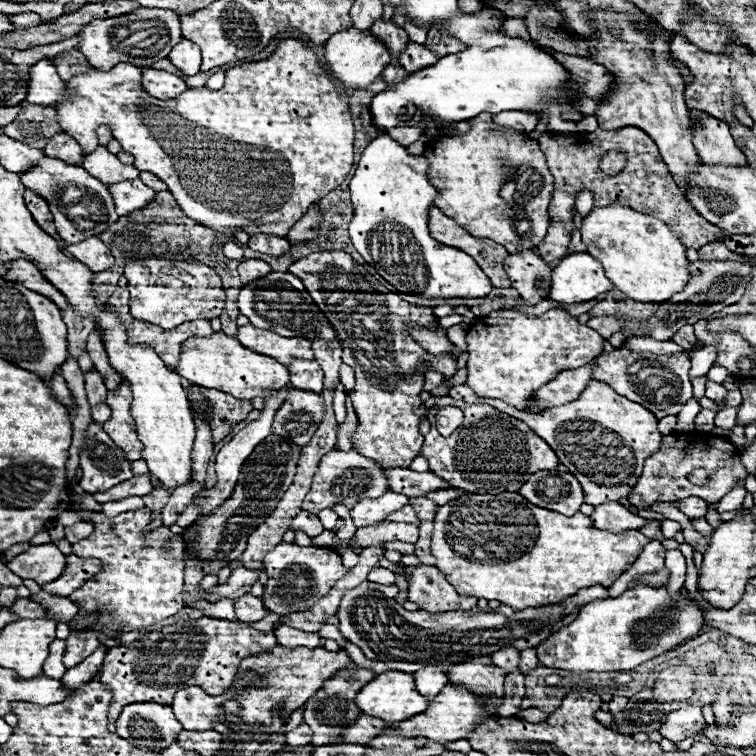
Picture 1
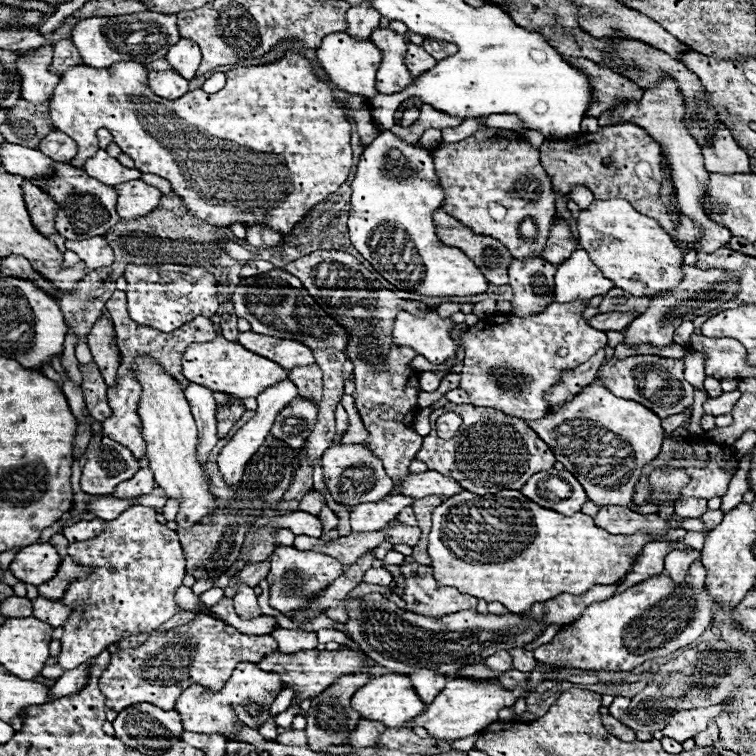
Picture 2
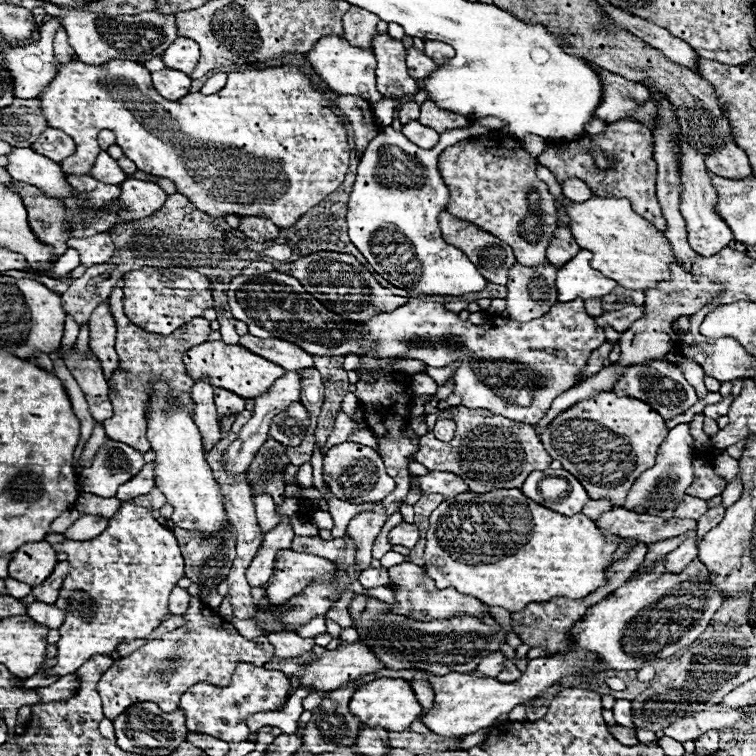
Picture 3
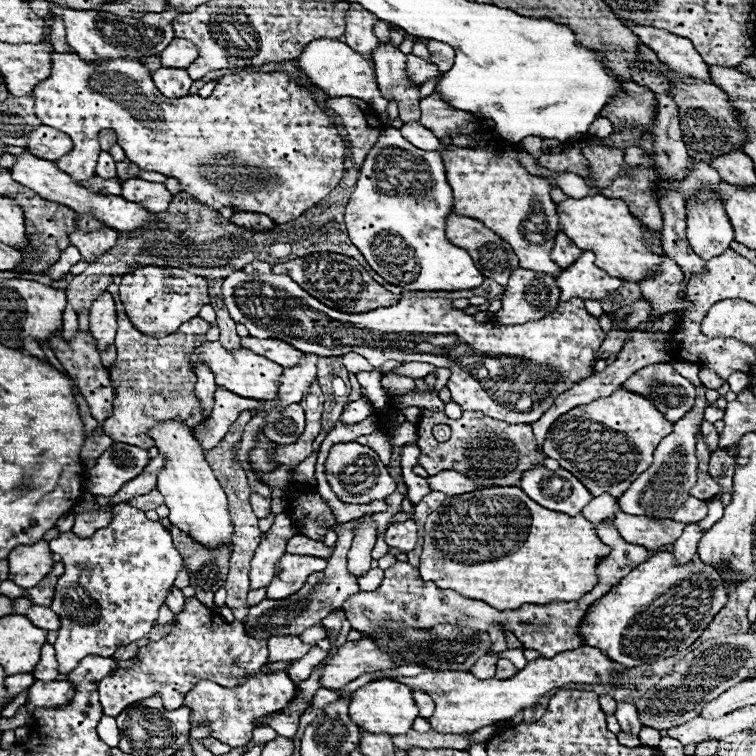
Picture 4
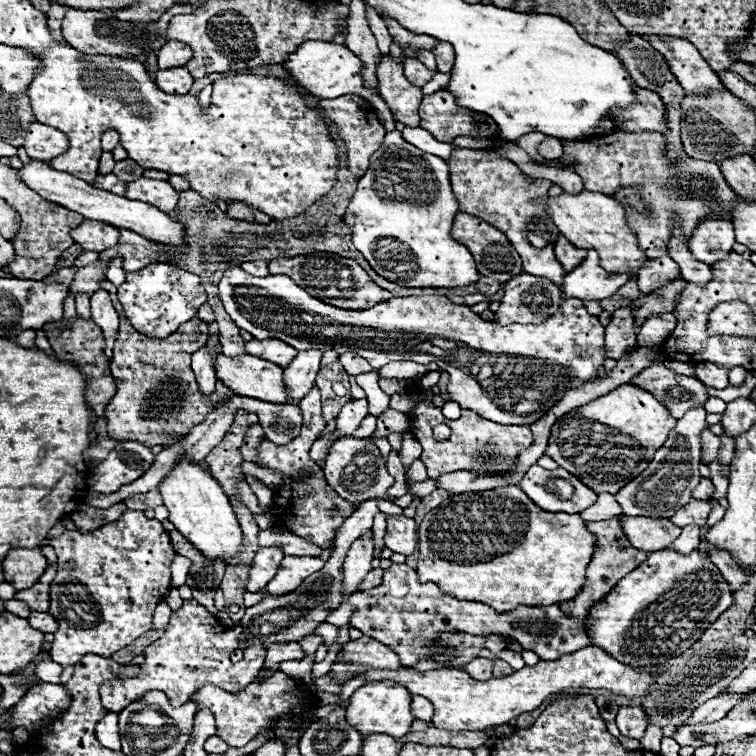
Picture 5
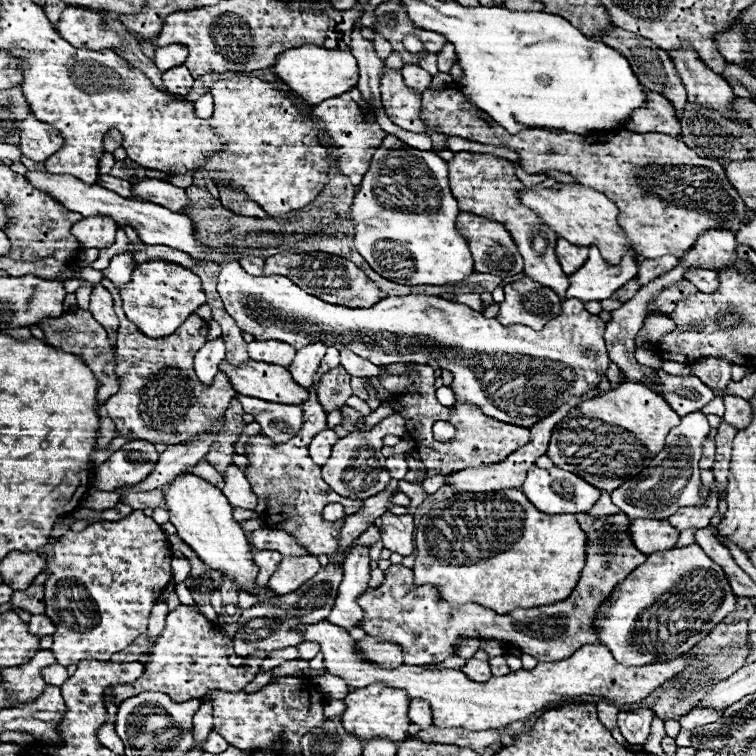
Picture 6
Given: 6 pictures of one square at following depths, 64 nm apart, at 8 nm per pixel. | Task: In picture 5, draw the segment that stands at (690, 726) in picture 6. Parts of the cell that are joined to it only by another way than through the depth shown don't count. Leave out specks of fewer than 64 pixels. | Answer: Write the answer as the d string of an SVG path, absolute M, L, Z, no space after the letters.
M748 694L710 698L710 700L704 702L702 706L698 706L684 724L690 724L690 722L716 722L718 718L724 718L726 712L728 712L730 708L734 708L734 706L736 706L740 700L744 700L746 696L748 696Z

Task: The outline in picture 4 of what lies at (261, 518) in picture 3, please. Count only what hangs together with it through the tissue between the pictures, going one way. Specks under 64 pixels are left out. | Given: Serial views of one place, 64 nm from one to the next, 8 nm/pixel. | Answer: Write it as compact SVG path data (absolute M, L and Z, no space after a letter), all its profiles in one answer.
M250 494L250 504L252 504L252 510L258 518L264 518L270 514L270 500L266 500L258 494Z

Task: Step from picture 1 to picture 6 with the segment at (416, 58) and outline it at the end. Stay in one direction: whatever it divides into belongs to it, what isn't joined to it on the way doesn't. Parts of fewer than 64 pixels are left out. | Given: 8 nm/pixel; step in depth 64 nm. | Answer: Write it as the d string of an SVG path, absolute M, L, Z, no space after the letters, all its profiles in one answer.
M404 64L402 76L404 76L404 84L412 90L418 90L418 92L424 92L432 82L432 76L414 64Z

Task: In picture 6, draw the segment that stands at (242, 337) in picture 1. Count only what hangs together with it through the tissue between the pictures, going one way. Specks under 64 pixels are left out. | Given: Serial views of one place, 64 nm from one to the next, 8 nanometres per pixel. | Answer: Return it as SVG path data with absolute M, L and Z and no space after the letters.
M254 340L248 344L248 354L252 360L288 368L290 362L294 360L296 348L280 340Z

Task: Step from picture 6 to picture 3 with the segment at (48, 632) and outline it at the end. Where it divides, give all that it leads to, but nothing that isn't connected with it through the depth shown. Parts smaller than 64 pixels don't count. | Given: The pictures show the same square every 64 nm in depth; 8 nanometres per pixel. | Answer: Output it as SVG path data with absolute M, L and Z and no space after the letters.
M34 602L26 608L26 614L30 618L34 618L34 622L42 624L42 626L48 626L52 630L58 630L64 622L64 612L58 610L56 606L50 606L50 604L44 604L44 602Z

